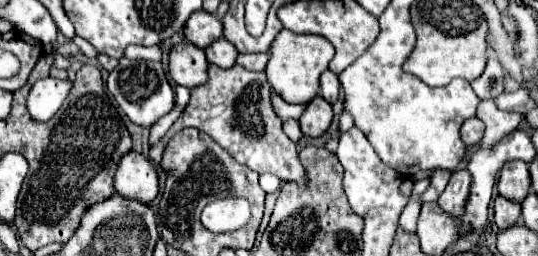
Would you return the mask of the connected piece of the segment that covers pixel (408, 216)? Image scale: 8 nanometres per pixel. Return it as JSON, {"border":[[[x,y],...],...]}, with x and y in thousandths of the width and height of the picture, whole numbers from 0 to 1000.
{"border":[[[799,691],[770,715],[770,746],[762,762],[762,793],[755,801],[755,816],[743,840],[743,887],[755,910],[773,910],[773,863],[777,863],[777,832],[781,832],[781,762],[788,754],[788,738],[796,723],[799,723]]]}

